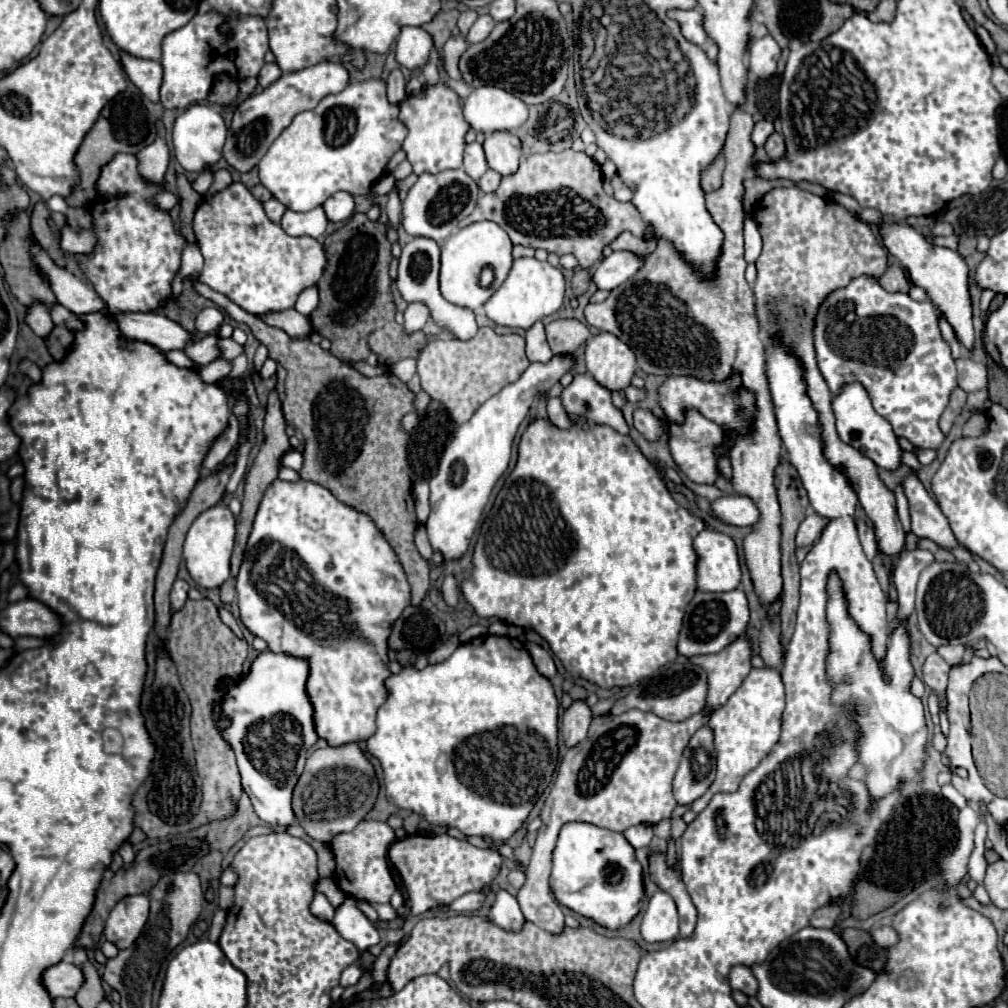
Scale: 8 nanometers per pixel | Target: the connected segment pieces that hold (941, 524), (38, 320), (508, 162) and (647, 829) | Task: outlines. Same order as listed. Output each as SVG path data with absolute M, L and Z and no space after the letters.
M908 477L904 481L904 493L910 503L910 519L912 519L912 533L918 539L930 539L938 547L952 551L958 547L958 541L950 529L948 519L940 511L938 503L926 493L924 485L918 477Z
M34 301L26 309L26 323L38 337L46 337L52 331L54 323L50 319L50 313L46 311L46 303L44 301Z
M494 131L484 141L488 167L500 175L510 175L518 169L522 155L522 141L510 131Z
M634 825L630 829L626 829L622 833L626 837L626 841L634 847L634 849L640 849L640 847L648 847L654 833L652 833L652 827L650 825Z

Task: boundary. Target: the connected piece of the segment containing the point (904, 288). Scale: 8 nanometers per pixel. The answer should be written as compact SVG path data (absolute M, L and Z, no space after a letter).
M890 265L886 269L886 273L878 281L890 293L908 293L908 289L910 289L906 273L904 273L904 269L900 265Z

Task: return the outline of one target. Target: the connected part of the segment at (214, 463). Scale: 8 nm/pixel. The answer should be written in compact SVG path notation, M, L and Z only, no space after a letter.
M230 415L230 425L228 425L228 429L214 441L212 449L208 451L208 455L206 455L206 459L204 459L204 467L206 467L208 471L214 471L214 469L238 447L240 435L242 435L240 419L238 419L236 415Z

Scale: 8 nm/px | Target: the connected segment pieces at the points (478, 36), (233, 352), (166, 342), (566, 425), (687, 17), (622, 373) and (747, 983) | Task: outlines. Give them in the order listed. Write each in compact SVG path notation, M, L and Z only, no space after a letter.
M480 15L476 19L476 23L468 31L468 43L480 43L480 41L484 41L490 35L490 31L494 29L494 25L496 25L496 21L490 15Z
M220 339L220 349L222 349L222 357L226 357L230 361L244 351L243 346L234 343L232 339Z
M126 313L116 315L116 321L122 335L126 335L128 339L156 345L164 353L172 349L184 351L196 341L190 331L186 331L182 325L162 313Z
M550 397L548 399L548 419L558 427L558 429L570 429L572 425L576 425L576 421L572 421L566 413L566 409L560 403L560 397Z
M694 7L694 9L672 9L672 11L668 11L668 17L680 25L682 35L690 43L701 46L711 60L716 60L718 48L711 40L706 39L706 33L702 27L702 11L698 7Z
M600 333L586 343L586 367L608 391L622 391L636 371L636 357L616 335Z
M738 965L730 971L730 985L732 985L732 989L738 989L748 997L758 993L756 977L752 975L752 971L748 967L742 967L742 965Z

